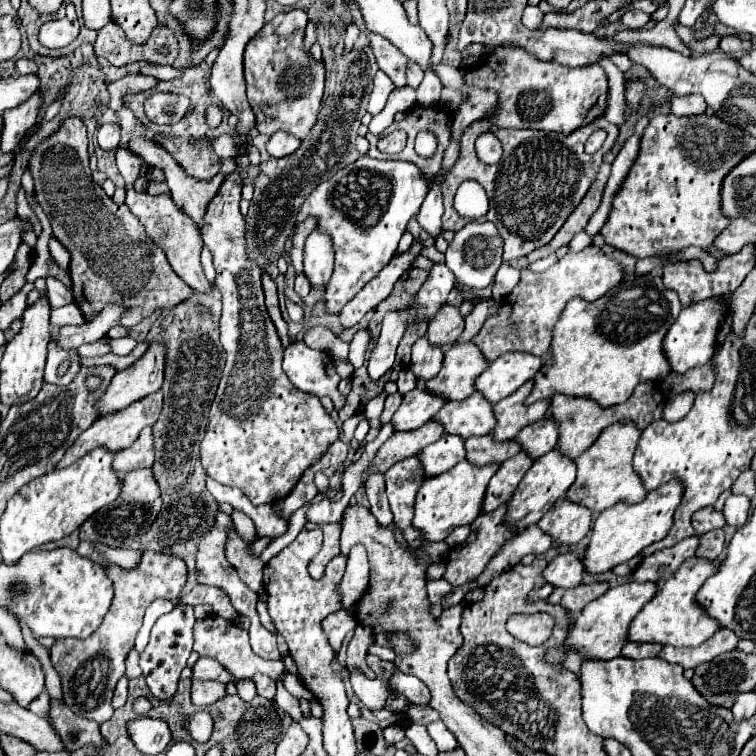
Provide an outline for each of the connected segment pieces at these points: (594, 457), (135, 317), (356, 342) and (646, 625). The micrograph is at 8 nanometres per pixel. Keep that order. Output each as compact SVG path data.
M617 422L605 428L601 436L595 440L595 444L587 448L579 458L575 458L577 480L567 490L567 498L571 502L591 508L593 512L603 512L617 500L641 502L647 496L647 490L645 486L641 486L641 478L633 474L633 454L639 438L641 430L637 430L635 422Z
M79 118L65 120L65 124L49 140L37 146L29 164L35 182L35 196L51 222L53 236L71 252L71 264L69 264L69 274L73 282L71 290L85 320L95 318L109 302L123 302L127 306L123 326L127 328L147 318L153 310L175 306L191 296L193 290L171 270L163 250L147 238L143 226L137 222L137 218L133 218L129 208L115 204L113 198L103 194L101 184L93 180L87 152L87 130Z
M361 328L355 332L351 344L349 344L349 360L355 368L363 366L365 364L365 352L367 352L367 346L371 342L371 332L369 328Z
M689 558L681 564L681 568L663 584L663 588L655 594L655 598L635 616L629 628L629 640L635 642L661 642L671 646L699 646L709 640L721 626L717 626L715 618L709 618L703 608L697 606L695 596L699 588L705 584L709 576L713 576L721 566L717 562L705 562L705 558Z

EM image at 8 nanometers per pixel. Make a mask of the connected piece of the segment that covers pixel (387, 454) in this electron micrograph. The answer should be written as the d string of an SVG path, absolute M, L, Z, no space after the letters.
M429 420L417 430L407 432L395 432L377 452L373 464L367 470L367 476L373 472L387 472L395 462L419 454L425 446L437 442L443 436L445 430L441 430L439 422Z

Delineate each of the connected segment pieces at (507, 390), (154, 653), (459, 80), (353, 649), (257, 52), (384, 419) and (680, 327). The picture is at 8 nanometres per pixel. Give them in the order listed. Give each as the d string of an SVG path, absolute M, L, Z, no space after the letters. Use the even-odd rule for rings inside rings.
M507 352L493 360L491 366L477 378L477 390L495 404L531 380L537 370L541 370L541 364L541 358L533 354Z
M181 604L177 606L173 612L161 616L153 630L151 630L151 640L145 648L145 652L139 658L139 666L143 670L143 676L147 680L147 686L151 690L151 696L167 700L175 694L177 690L177 682L179 682L179 674L187 664L187 658L191 654L191 646L193 646L193 624L195 624L195 616L193 616L193 606Z
M437 64L435 66L435 72L441 78L443 86L463 88L463 74L461 74L459 68L453 68L453 66L447 66L447 64Z
M357 626L347 648L347 670L349 672L359 670L365 676L373 678L373 672L366 663L369 644L373 644L373 632L365 626Z
M289 10L277 14L267 26L261 28L245 46L245 80L247 80L247 98L253 110L263 108L263 104L271 104L279 108L279 122L259 122L257 130L261 134L275 134L277 130L285 130L295 138L303 140L311 126L317 120L319 102L323 96L325 72L305 50L303 50L303 30L307 24L307 10ZM299 88L305 88L307 94L295 94ZM289 122L289 124L281 124Z
M399 394L387 396L387 400L385 400L385 410L383 410L383 414L379 416L381 424L387 424L387 422L393 418L393 414L395 414L397 408L399 408L399 404L401 404L401 396L399 396Z
M719 294L713 298L701 300L701 302L691 304L681 310L679 318L669 328L669 332L665 336L665 346L663 346L667 360L675 372L683 374L689 368L703 366L705 362L709 362L709 358L713 358L713 354L717 350L717 330L721 330L721 322L725 320L725 310L729 310L727 294Z

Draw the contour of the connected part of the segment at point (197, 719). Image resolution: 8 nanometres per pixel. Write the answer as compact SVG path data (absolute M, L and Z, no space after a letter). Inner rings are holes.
M209 712L193 714L193 718L189 718L187 728L197 742L207 742L211 736L211 730L213 730L213 716Z

